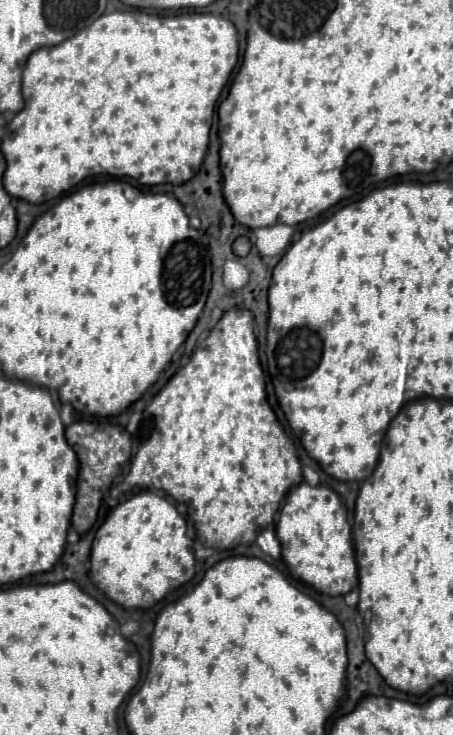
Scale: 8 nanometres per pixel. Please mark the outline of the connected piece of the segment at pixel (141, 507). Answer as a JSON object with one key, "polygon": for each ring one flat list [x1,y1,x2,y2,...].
{"polygon":[[141,491,111,509,105,523,97,529,91,549,91,581,115,603,125,609,149,609,167,597,175,587,185,585,195,575,193,541,187,537,187,521,170,500,156,492]]}

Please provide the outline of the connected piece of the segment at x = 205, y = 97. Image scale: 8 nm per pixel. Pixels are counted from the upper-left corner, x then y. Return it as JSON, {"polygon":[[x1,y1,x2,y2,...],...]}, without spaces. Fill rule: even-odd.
{"polygon":[[113,11,101,15,93,25,79,31,75,37,55,45,55,47,43,47,31,53,27,59,25,71,23,71,23,99,25,109,19,111,13,121,7,125,7,137,3,141,3,155,7,159,7,171,3,175,5,191,17,199,25,199,29,203,45,203,51,201,87,177,95,175,111,175,111,177,131,177,139,185,183,185,191,181,205,159,207,147,209,147,209,131,213,123,213,111,215,103,227,85,233,67,237,65,239,57,239,41,237,41,237,29,235,25,219,15,211,13,179,13,179,15,151,15,145,11]]}

